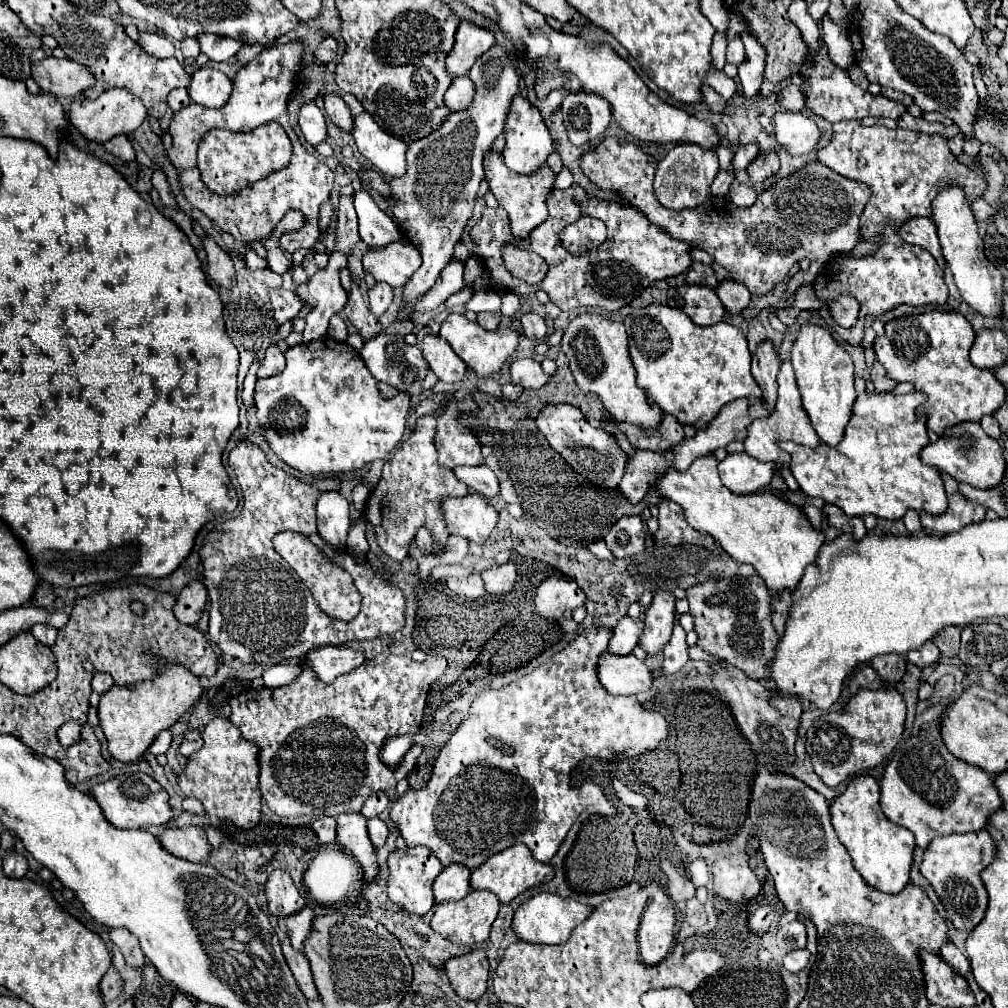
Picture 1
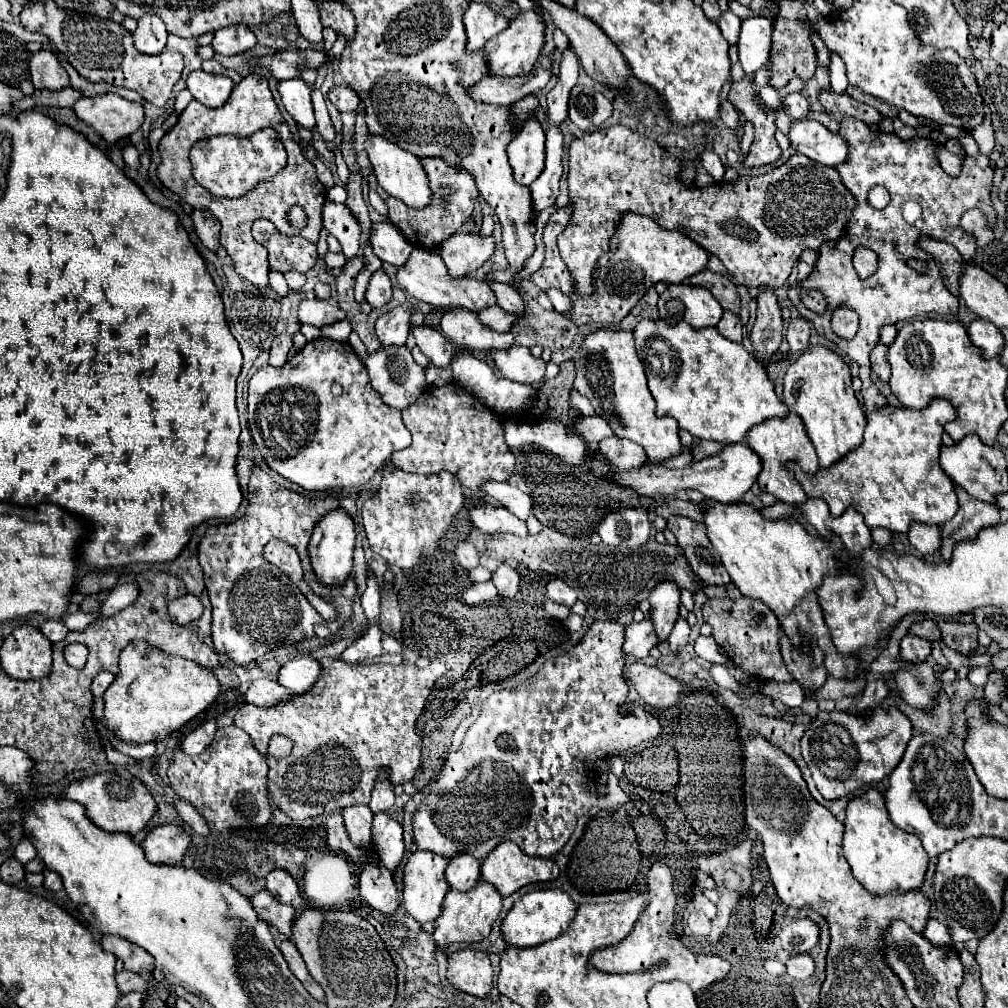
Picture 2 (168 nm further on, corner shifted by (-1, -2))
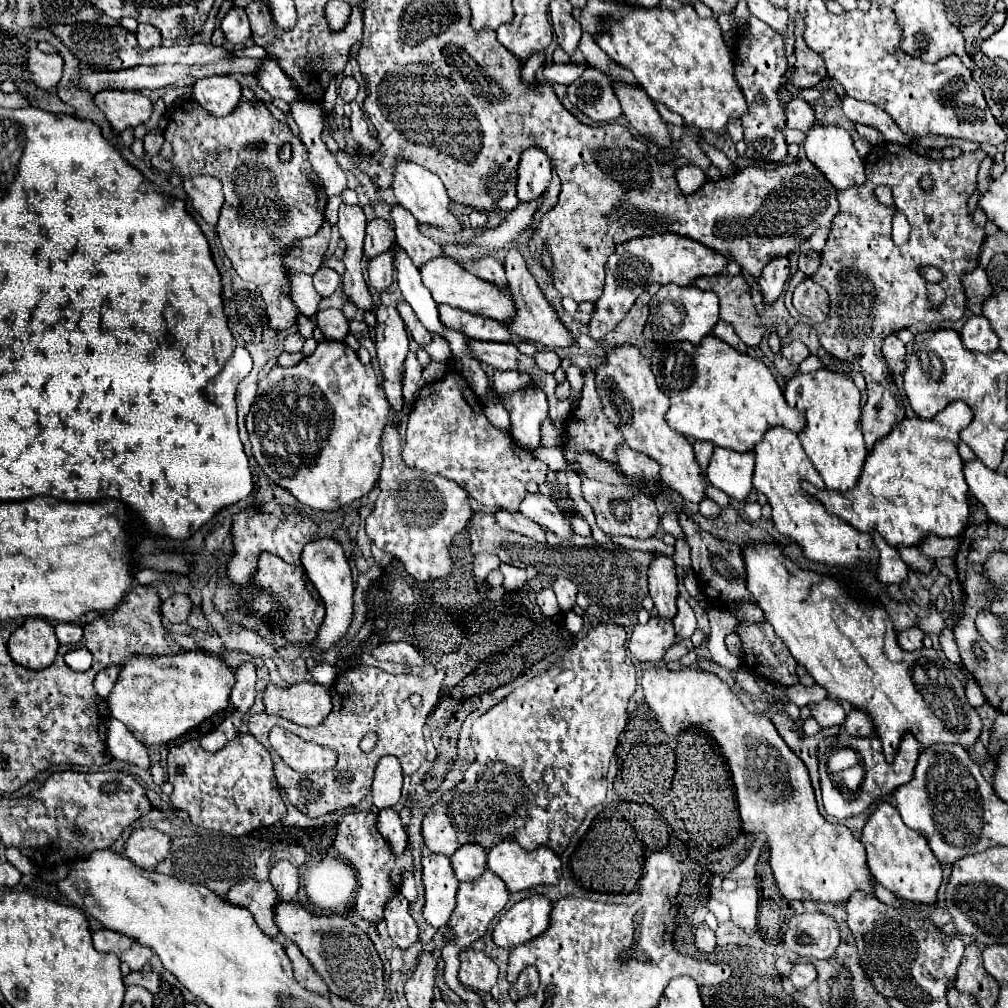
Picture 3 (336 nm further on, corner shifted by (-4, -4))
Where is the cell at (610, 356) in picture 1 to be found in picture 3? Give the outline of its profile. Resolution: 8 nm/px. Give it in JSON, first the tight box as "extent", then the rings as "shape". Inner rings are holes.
{"extent":[594,344,704,502],"shape":[[[632,344],[610,348],[604,360],[606,362],[594,368],[594,382],[604,416],[618,426],[632,450],[644,452],[660,464],[660,478],[666,480],[670,488],[682,494],[688,502],[700,502],[704,498],[704,482],[700,478],[700,468],[694,458],[692,444],[686,440],[686,436],[666,424],[664,414],[670,404],[656,386],[654,374],[650,370],[650,360],[638,346]]]}

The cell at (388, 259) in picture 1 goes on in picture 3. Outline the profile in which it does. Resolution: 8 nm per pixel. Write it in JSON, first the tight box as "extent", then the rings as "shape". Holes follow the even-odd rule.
{"extent":[420,256,504,322],"shape":[[[444,256],[434,258],[434,260],[420,266],[420,276],[422,276],[424,286],[432,292],[436,304],[450,304],[452,308],[462,308],[470,314],[488,316],[488,318],[494,318],[498,322],[504,320],[504,306],[494,290],[494,284],[486,284],[484,280],[476,278],[474,274],[464,270],[460,264],[456,264],[454,260],[450,262]]]}

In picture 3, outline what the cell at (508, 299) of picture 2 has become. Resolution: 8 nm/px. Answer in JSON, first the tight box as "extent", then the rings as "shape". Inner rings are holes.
{"extent":[464,258,508,290],"shape":[[[486,258],[486,260],[480,260],[480,262],[474,262],[474,264],[466,264],[464,266],[468,272],[472,272],[474,276],[498,286],[500,290],[508,290],[508,280],[506,280],[506,274],[504,274],[504,266],[496,260],[496,258]]]}

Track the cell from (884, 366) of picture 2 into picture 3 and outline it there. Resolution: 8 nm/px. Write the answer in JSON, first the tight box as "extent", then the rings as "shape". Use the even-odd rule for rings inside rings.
{"extent":[882,334,906,378],"shape":[[[890,334],[882,346],[882,354],[886,358],[886,364],[894,378],[900,378],[902,372],[906,370],[906,348],[904,344],[896,338],[896,334]]]}

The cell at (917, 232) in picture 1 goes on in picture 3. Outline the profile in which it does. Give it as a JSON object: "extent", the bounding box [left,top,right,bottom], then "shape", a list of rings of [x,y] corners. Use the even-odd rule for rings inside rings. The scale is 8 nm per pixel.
{"extent":[962,268,992,314],"shape":[[[976,268],[962,276],[962,286],[966,292],[966,308],[972,314],[982,314],[982,300],[992,294],[992,286],[982,268]]]}

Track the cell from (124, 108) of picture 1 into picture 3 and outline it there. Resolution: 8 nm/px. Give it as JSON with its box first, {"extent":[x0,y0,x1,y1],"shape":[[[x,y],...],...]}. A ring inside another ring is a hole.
{"extent":[94,90,152,132],"shape":[[[104,90],[94,96],[94,104],[104,112],[114,132],[136,128],[152,114],[152,102],[142,92],[130,90]]]}

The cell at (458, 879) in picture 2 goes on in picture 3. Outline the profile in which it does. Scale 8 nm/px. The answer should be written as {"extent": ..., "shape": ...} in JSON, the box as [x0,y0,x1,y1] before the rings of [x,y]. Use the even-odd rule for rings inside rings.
{"extent":[450,844,486,882],"shape":[[[464,844],[450,860],[458,882],[472,882],[486,870],[486,852],[478,844]]]}

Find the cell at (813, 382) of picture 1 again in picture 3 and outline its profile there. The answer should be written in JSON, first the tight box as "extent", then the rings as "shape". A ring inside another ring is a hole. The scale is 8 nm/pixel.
{"extent":[784,368,868,492],"shape":[[[826,368],[808,374],[798,372],[788,380],[784,396],[790,408],[796,408],[806,416],[806,426],[802,432],[798,432],[798,438],[802,440],[802,446],[812,464],[820,472],[826,488],[838,492],[850,490],[862,472],[862,464],[868,452],[860,426],[860,392],[852,378],[848,374],[830,372]]]}

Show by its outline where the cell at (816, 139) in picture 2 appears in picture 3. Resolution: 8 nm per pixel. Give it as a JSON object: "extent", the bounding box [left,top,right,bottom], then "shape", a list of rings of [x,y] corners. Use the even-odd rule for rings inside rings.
{"extent":[804,126,866,190],"shape":[[[812,126],[806,134],[806,142],[804,142],[804,150],[806,150],[806,158],[818,166],[818,170],[822,170],[822,174],[834,184],[834,188],[842,190],[848,186],[856,186],[862,184],[866,180],[864,174],[864,162],[858,156],[850,132],[846,132],[840,126]]]}

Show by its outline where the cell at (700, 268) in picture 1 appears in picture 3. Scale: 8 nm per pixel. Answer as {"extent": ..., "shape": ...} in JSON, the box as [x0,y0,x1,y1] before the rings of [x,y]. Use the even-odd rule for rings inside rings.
{"extent":[696,274,764,346],"shape":[[[714,274],[696,280],[702,290],[712,290],[720,298],[720,320],[734,326],[738,336],[748,346],[758,346],[764,334],[764,326],[758,322],[756,310],[750,300],[750,286],[742,276]]]}

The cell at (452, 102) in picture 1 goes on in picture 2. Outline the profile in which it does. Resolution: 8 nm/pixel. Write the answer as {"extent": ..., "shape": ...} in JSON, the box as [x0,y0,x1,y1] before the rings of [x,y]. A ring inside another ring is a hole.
{"extent":[469,68,551,106],"shape":[[[535,68],[531,74],[523,78],[493,78],[485,76],[477,86],[469,90],[469,96],[477,102],[491,102],[509,106],[521,100],[523,96],[541,90],[551,80],[551,72],[547,68]]]}

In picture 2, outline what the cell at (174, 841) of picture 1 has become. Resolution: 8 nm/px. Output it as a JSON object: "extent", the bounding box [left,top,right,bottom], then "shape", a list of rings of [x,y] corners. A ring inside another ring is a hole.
{"extent":[141,824,191,864],"shape":[[[163,824],[145,836],[141,848],[145,850],[147,860],[153,864],[181,864],[189,848],[189,840],[191,838],[183,828],[175,824]]]}

